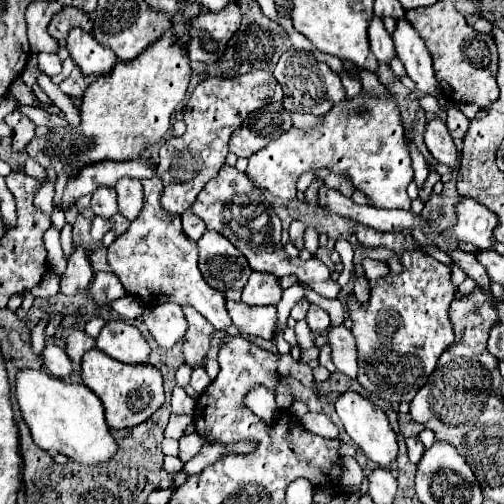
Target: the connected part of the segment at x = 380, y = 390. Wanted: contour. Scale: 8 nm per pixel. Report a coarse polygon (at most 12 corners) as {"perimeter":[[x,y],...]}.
{"perimeter":[[422,251],[348,303],[358,383],[410,403],[454,341],[450,267]]}

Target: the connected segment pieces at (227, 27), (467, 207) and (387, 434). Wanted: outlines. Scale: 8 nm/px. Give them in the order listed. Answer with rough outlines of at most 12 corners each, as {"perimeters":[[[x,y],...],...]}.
{"perimeters":[[[236,3],[188,25],[188,57],[214,63],[240,27]],[[460,199],[458,223],[444,237],[492,249],[496,215]],[[346,391],[336,401],[346,433],[380,467],[398,455],[386,413]]]}

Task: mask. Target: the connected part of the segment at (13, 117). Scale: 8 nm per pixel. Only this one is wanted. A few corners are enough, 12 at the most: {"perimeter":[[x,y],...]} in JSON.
{"perimeter":[[18,111],[6,117],[14,129],[12,151],[26,153],[36,125]]}

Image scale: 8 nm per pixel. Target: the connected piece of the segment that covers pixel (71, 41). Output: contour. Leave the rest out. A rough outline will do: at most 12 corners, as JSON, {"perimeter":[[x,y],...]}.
{"perimeter":[[78,27],[66,49],[82,75],[108,75],[114,51]]}

